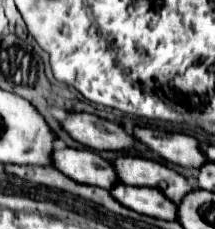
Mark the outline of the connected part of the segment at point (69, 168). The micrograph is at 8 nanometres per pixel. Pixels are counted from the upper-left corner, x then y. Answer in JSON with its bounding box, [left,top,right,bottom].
[53,150,119,190]

